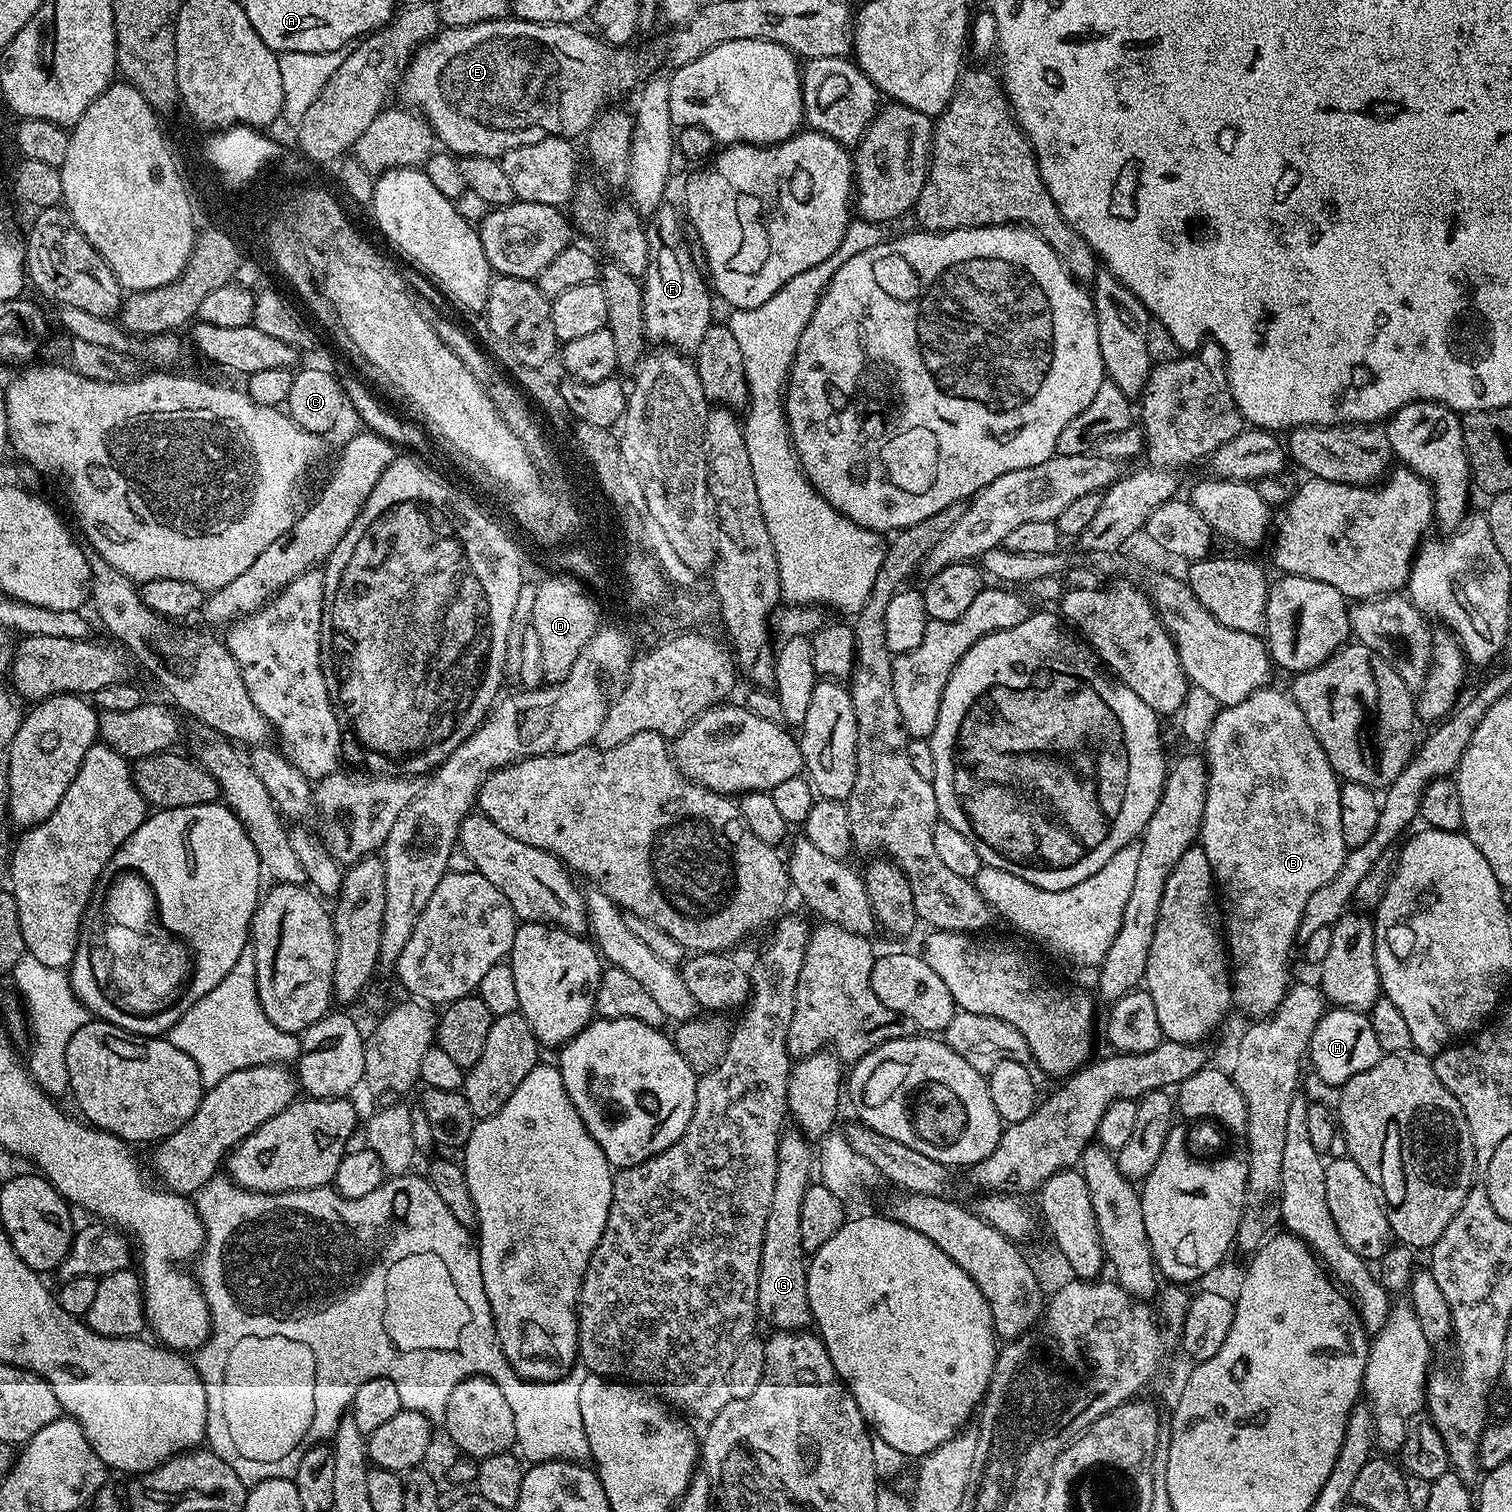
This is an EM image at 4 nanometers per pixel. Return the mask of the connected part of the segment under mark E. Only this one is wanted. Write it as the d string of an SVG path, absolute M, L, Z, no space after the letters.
M519 18L487 20L465 28L441 27L412 55L408 69L398 81L398 92L404 95L405 105L428 119L437 141L460 158L499 158L518 146L542 142L547 136L583 137L609 103L607 100L615 92L635 89L642 75L640 56L631 52L631 47L611 48L595 35L587 36L582 29L575 24L531 24Z

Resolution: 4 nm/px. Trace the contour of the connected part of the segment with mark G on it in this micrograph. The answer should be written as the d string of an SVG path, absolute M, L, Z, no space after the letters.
M799 1130L785 1131L776 1151L776 1177L774 1199L766 1218L762 1238L762 1254L758 1270L757 1313L782 1332L799 1332L812 1324L812 1311L808 1301L808 1264L802 1246L802 1198L806 1198L808 1185L814 1180L814 1148Z

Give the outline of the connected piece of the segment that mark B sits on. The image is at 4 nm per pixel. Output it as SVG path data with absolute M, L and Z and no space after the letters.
M1273 686L1256 689L1237 704L1221 707L1208 730L1208 737L1202 741L1202 752L1208 766L1208 789L1206 790L1206 810L1200 823L1199 847L1204 849L1206 858L1210 858L1212 878L1218 889L1218 900L1222 905L1222 924L1226 929L1226 947L1230 957L1230 979L1232 981L1232 998L1235 1007L1241 1008L1248 1018L1265 1018L1272 1015L1288 993L1288 955L1296 944L1296 931L1302 918L1306 902L1314 890L1321 889L1342 870L1344 857L1349 852L1342 838L1342 802L1340 801L1341 781L1326 758L1314 730L1306 722L1306 714L1297 706L1287 691L1279 692Z

